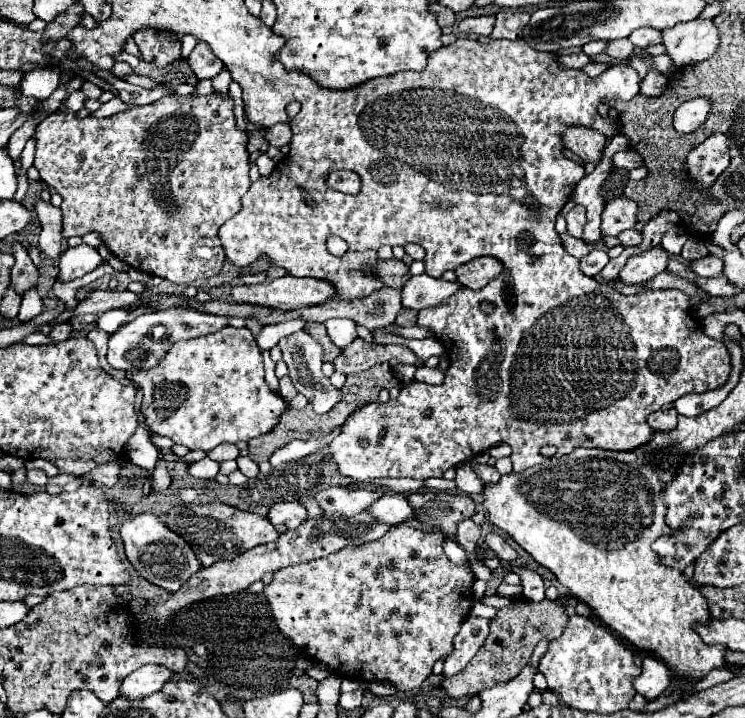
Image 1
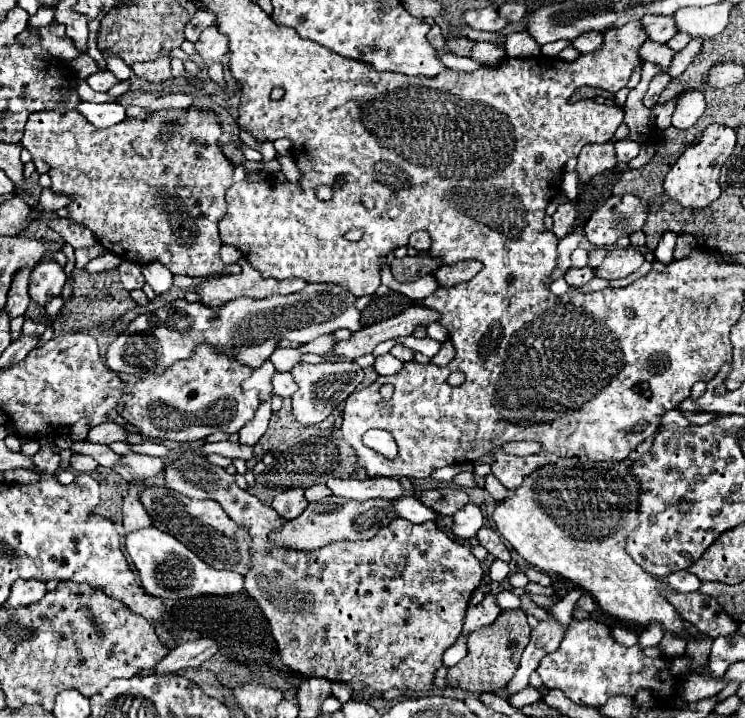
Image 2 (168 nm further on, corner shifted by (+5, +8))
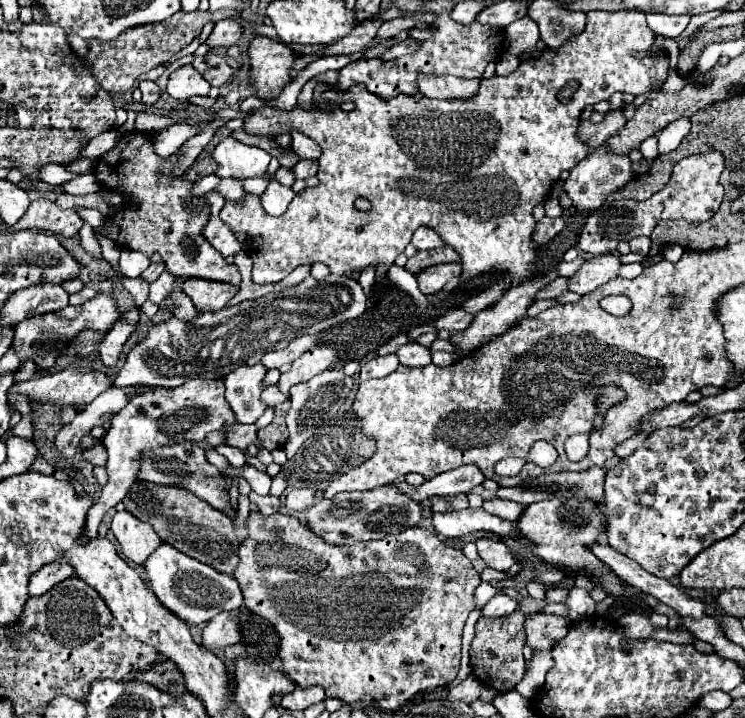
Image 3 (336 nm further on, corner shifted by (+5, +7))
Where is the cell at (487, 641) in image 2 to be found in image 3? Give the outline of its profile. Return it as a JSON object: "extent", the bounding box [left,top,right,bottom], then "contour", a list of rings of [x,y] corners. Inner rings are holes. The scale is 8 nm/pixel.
{"extent":[471,611,525,693],"contour":[[[515,611],[507,617],[481,617],[475,629],[475,639],[471,643],[471,667],[473,675],[479,679],[481,685],[491,687],[499,693],[511,691],[517,681],[525,673],[525,657],[523,657],[523,645],[525,645],[525,613]]]}

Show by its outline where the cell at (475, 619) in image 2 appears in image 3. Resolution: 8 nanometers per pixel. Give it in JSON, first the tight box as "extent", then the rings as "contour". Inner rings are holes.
{"extent":[483,593,519,617],"contour":[[[499,593],[499,595],[495,595],[495,597],[483,607],[483,615],[485,615],[485,617],[505,617],[505,615],[513,613],[513,611],[517,609],[517,605],[519,605],[519,603],[517,603],[515,599]]]}

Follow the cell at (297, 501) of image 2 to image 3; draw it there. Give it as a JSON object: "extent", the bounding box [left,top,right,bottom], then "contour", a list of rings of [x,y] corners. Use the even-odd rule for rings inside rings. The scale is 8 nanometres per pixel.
{"extent":[285,489,315,511],"contour":[[[293,489],[285,497],[285,507],[289,511],[303,511],[313,505],[313,499],[315,499],[313,489]]]}

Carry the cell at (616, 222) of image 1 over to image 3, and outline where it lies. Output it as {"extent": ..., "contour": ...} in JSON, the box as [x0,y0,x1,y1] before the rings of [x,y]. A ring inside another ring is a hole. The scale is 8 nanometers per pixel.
{"extent":[577,151,725,255],"contour":[[[709,151],[709,153],[681,159],[673,167],[673,175],[669,183],[659,193],[651,195],[647,201],[633,201],[633,199],[613,201],[613,203],[605,203],[601,209],[597,209],[597,213],[589,215],[577,247],[591,255],[605,255],[617,251],[617,245],[621,241],[631,241],[633,237],[639,235],[649,237],[655,225],[663,219],[685,219],[685,221],[711,219],[723,201],[723,187],[719,183],[723,163],[725,159],[719,151]]]}

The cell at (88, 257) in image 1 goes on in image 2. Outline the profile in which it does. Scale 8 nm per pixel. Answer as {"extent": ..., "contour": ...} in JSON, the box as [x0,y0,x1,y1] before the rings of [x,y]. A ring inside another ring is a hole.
{"extent":[29,260,67,304],"contour":[[[49,260],[37,264],[31,272],[31,284],[29,284],[31,300],[37,304],[47,304],[47,300],[61,294],[65,280],[67,280],[65,268],[59,262]]]}

